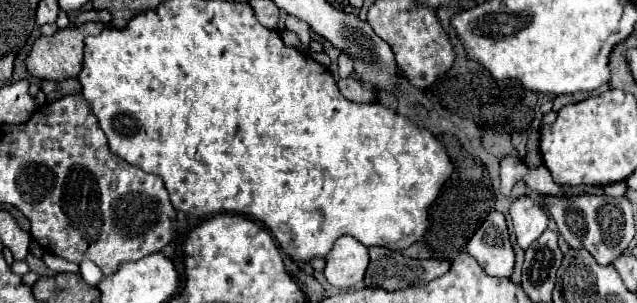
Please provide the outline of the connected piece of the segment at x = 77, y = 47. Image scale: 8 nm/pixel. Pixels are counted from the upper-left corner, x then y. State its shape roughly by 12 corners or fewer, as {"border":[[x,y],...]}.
{"border":[[101,22],[69,26],[41,36],[27,70],[43,80],[77,78],[83,38]]}

